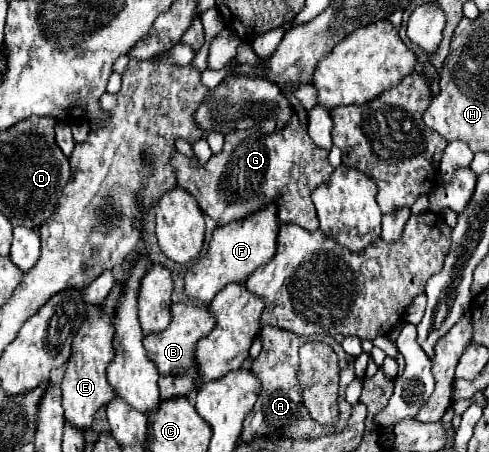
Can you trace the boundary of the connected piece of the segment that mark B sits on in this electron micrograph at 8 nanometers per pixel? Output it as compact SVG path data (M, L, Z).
M172 303L172 321L168 329L156 335L144 337L144 347L152 363L160 371L160 379L164 381L164 399L190 397L200 389L200 369L196 369L196 341L206 337L214 329L214 317L206 307L196 307L188 303Z

